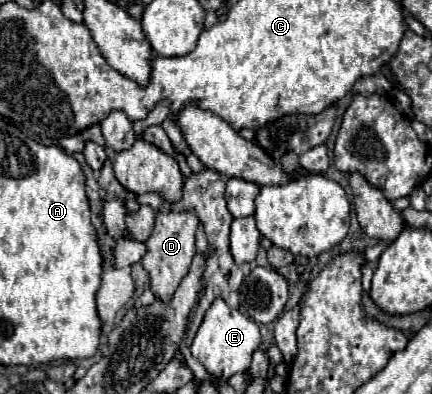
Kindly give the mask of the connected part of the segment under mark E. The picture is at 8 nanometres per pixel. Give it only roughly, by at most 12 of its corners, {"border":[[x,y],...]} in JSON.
{"border":[[223,298],[207,310],[191,354],[215,378],[247,372],[261,344],[253,318]]}

